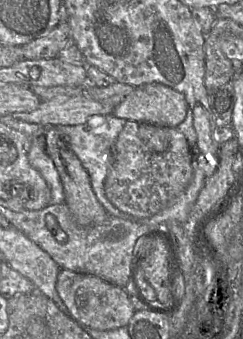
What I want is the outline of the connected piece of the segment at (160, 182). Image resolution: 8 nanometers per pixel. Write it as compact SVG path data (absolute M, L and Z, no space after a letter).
M127 120L117 137L114 159L105 179L106 197L133 217L151 217L185 191L193 178L192 160L192 148L176 128Z

